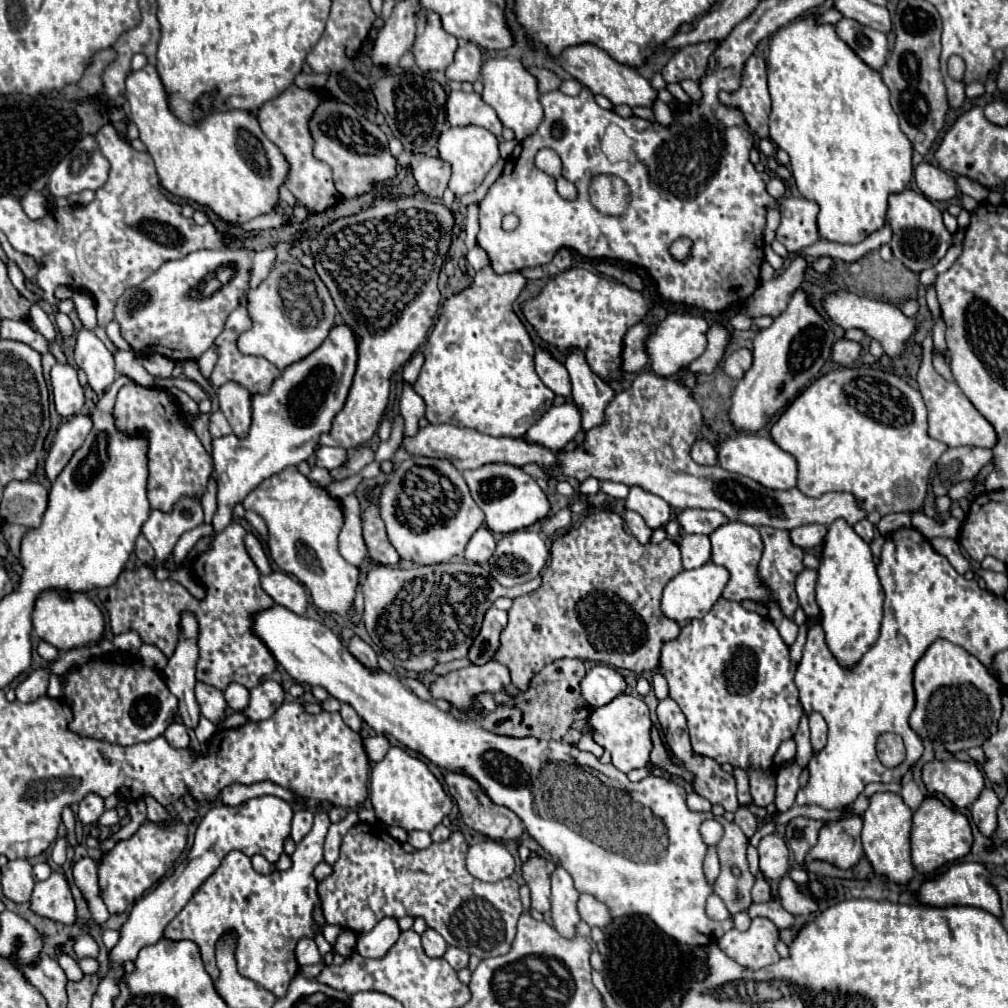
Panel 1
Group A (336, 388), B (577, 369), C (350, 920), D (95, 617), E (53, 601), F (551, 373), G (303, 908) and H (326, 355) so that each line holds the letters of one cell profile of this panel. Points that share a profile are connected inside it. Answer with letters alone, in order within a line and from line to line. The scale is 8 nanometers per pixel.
A H
B
C
D E
F
G

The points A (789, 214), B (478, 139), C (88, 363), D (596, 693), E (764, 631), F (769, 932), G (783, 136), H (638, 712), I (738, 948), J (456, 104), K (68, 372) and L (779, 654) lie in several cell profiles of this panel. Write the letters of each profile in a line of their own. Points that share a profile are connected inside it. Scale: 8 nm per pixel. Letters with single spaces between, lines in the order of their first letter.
A
B
C
D
E L
F I
G
H
J
K

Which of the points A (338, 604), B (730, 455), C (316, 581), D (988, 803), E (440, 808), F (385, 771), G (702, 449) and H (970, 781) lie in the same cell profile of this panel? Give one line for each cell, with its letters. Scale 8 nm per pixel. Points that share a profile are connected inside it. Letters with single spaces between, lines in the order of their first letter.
A C
B
D
E F
G
H

